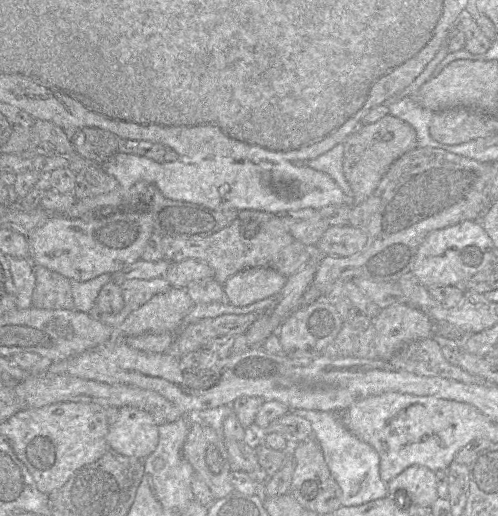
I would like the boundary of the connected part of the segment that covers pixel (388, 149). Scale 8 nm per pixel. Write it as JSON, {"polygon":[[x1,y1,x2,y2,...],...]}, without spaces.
{"polygon":[[387,114,375,123,360,126,343,146,343,173,352,191,353,204,360,204,374,192,392,163,417,147,417,133,407,122]]}

